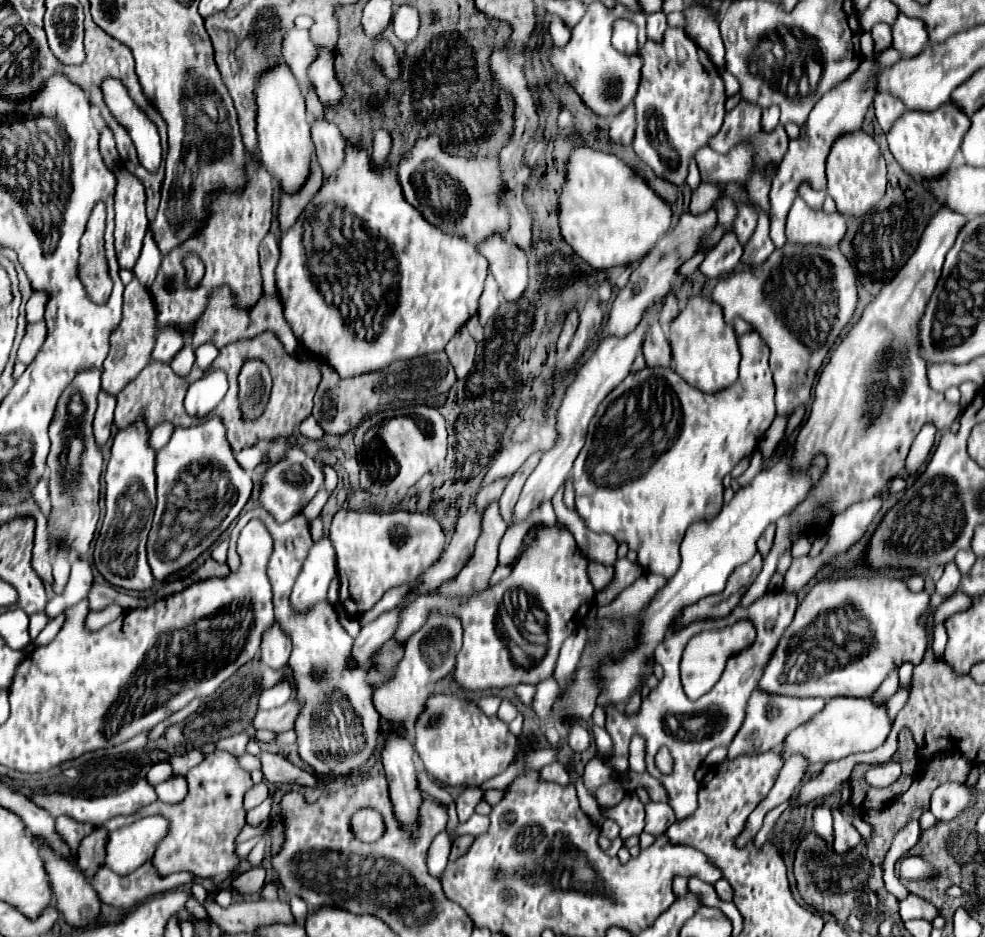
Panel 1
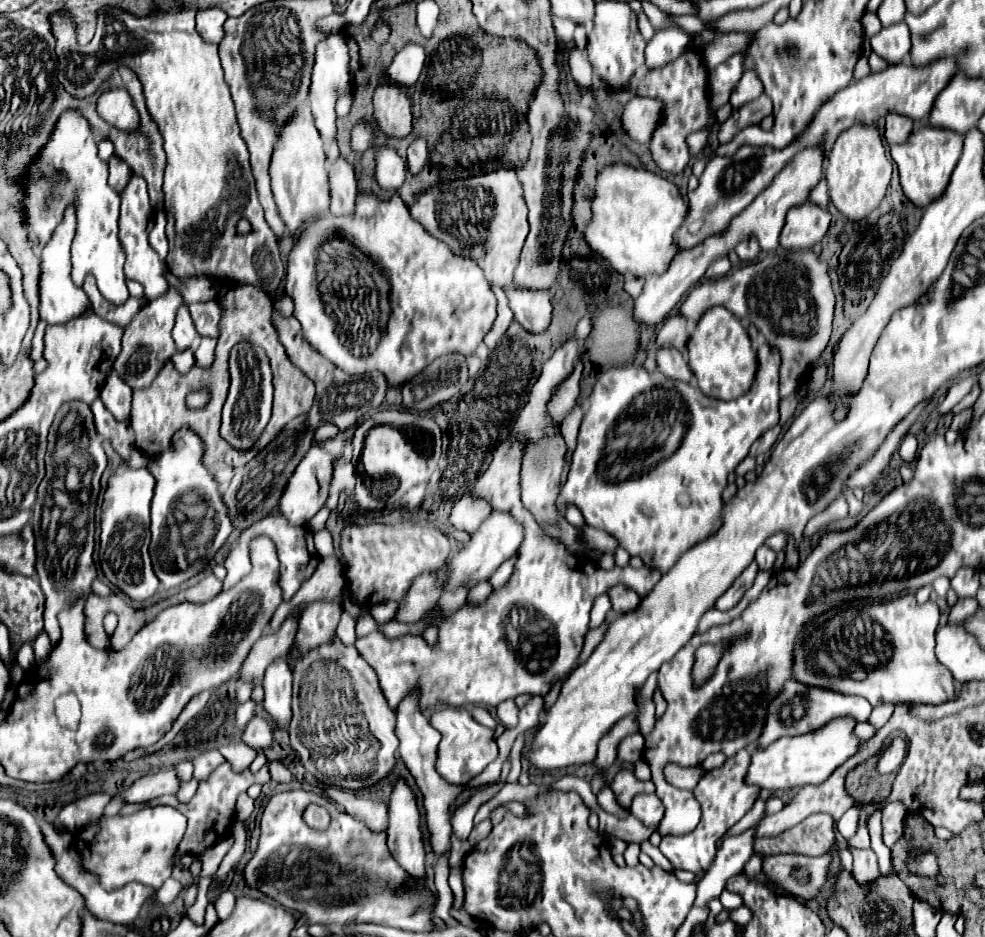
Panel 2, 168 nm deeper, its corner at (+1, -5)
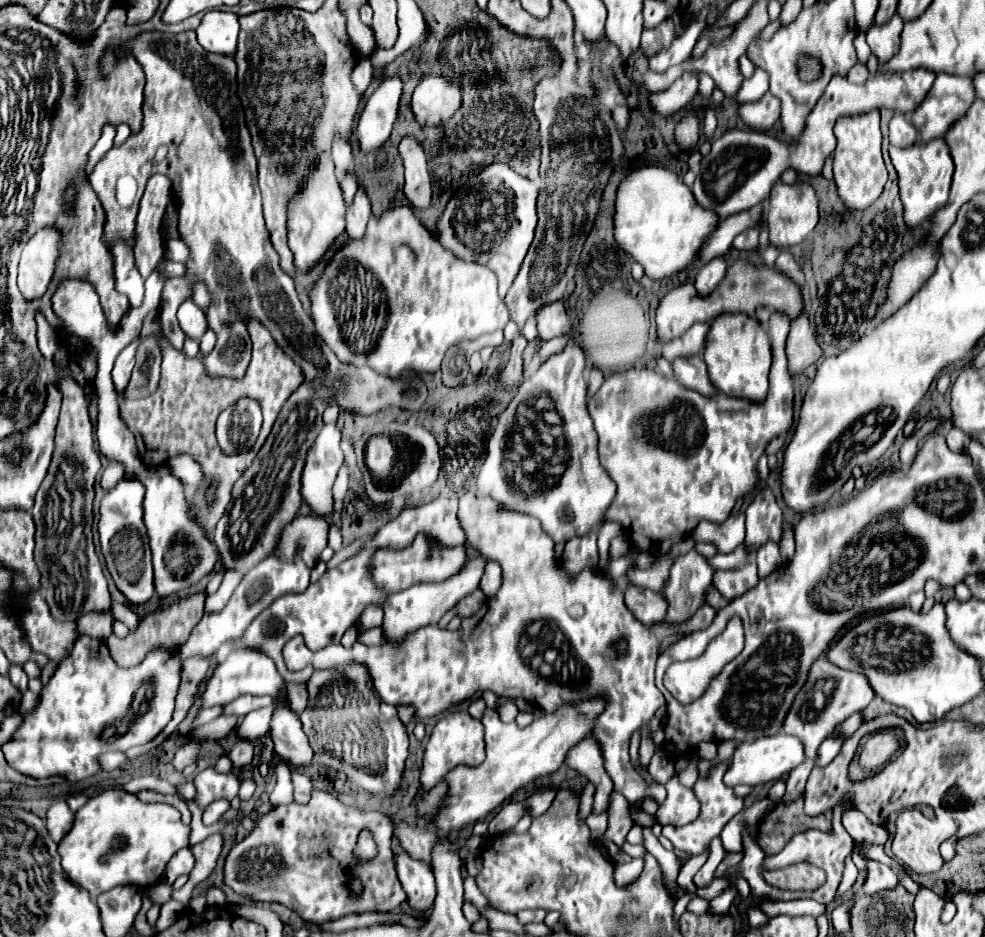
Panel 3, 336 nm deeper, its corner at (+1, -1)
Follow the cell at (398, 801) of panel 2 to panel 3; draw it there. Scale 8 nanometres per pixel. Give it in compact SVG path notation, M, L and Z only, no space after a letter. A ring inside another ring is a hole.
M400 853L396 859L396 871L402 889L408 895L408 905L418 915L430 913L436 899L436 883L428 863L412 859L408 853Z

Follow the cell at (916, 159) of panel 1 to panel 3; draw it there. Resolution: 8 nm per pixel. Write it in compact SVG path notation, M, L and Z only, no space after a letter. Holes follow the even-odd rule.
M944 139L916 143L906 149L890 145L890 159L892 159L892 165L896 167L896 173L898 173L900 199L904 205L904 223L910 229L930 223L932 215L948 203L952 171L954 171L954 163L952 163L948 145L944 143Z

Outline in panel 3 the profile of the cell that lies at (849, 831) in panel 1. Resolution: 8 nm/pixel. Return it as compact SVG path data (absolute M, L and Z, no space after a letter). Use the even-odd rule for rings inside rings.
M876 861L868 863L868 875L864 881L866 895L874 895L874 893L880 893L886 889L896 889L896 885L898 885L898 877L888 865L882 865Z

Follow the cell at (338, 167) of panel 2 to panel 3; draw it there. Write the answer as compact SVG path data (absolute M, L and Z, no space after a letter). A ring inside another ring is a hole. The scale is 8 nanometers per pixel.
M360 189L354 197L354 203L350 205L348 213L346 213L346 229L348 229L348 237L350 239L362 239L368 219L372 217L370 211L370 201L364 193L364 189Z

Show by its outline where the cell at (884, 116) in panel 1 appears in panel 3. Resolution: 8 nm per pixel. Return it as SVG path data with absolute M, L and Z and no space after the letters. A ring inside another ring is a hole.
M896 113L890 121L890 143L896 147L908 147L918 141L918 131L912 127L912 123L902 115Z

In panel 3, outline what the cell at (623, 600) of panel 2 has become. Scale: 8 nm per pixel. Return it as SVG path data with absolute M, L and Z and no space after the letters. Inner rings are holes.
M636 585L626 589L626 605L634 613L634 617L646 625L660 623L668 611L668 601L660 593Z

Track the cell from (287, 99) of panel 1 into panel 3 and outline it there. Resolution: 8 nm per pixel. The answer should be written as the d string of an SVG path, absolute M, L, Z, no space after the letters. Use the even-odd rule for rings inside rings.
M324 155L314 167L304 191L290 203L288 211L288 245L294 253L294 263L302 273L310 273L324 257L332 255L338 249L342 239L346 239L344 215L346 203L334 173L334 163L328 155Z

